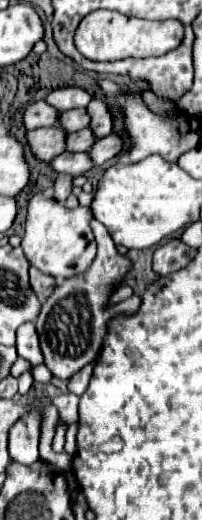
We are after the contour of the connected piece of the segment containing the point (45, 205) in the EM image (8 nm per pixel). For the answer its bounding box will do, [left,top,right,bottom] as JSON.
[22,192,96,280]

